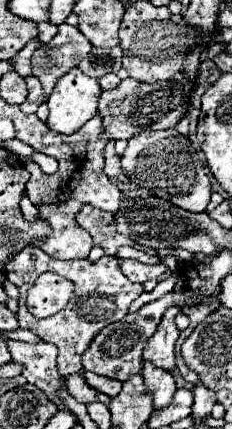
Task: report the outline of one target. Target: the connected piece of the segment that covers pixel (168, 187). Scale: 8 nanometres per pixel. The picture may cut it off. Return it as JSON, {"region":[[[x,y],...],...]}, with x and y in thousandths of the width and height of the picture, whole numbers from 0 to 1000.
{"region":[[[763,301],[616,305],[565,319],[539,357],[522,361],[522,389],[573,431],[832,497],[884,492],[918,450],[849,347],[823,338],[815,319],[780,315]]]}

